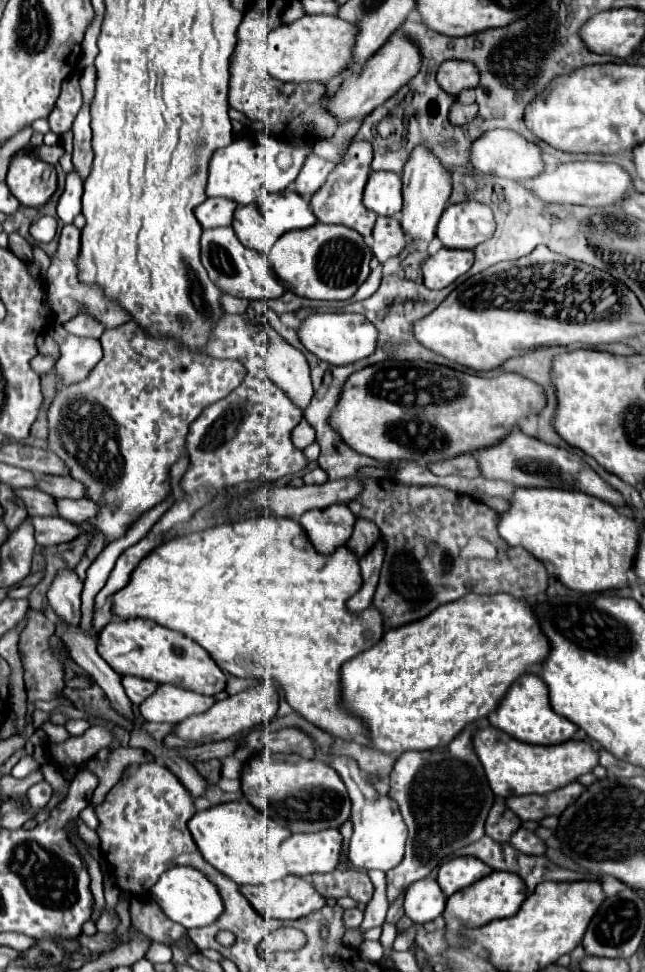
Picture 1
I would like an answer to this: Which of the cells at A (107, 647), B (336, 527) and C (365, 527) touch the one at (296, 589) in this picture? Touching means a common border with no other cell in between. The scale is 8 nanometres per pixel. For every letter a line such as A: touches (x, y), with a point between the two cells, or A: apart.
A: touches (182, 634)
B: touches (314, 545)
C: touches (353, 550)

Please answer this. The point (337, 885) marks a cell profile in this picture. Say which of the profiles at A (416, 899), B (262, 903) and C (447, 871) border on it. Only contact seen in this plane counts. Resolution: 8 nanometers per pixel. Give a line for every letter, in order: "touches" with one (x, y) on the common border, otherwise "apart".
A: apart
B: touches (316, 889)
C: apart

